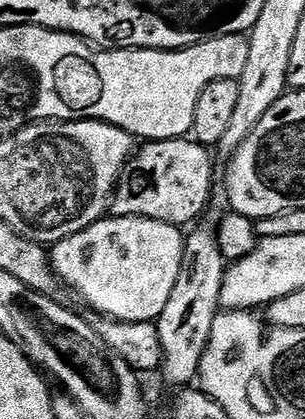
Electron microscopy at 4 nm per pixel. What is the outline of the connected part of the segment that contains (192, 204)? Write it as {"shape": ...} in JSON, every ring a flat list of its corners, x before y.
{"shape":[[189,137,142,142,129,156,129,162,121,171,121,176,117,178,117,187,113,191,111,204,112,214,122,219,127,217,154,219,179,228,184,228,185,223,196,224,204,216,201,214,204,213,205,206,209,203,209,194,213,191,213,163,215,164,215,159,210,148,193,142]]}

